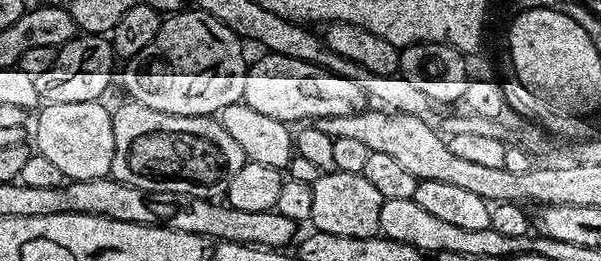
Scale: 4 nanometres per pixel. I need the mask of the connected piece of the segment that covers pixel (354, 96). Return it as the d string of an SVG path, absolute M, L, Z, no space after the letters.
M263 53L247 68L242 102L247 103L249 109L257 109L257 113L265 113L265 117L277 117L282 123L299 125L321 117L345 117L362 111L368 97L365 89L361 89L357 81L349 81L349 77L337 77L293 57Z

